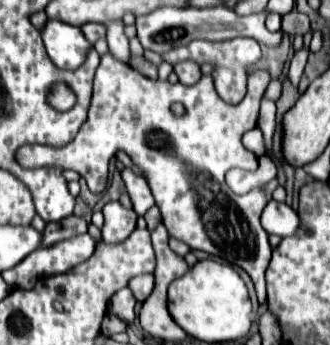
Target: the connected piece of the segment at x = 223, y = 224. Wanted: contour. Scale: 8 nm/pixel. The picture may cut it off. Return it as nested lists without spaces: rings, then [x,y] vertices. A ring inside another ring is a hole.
[[[106,51],[100,59],[100,65],[94,75],[94,93],[88,109],[88,117],[82,123],[78,135],[62,147],[50,147],[50,145],[24,145],[18,149],[18,163],[22,167],[58,167],[58,169],[72,169],[80,177],[86,179],[92,193],[102,193],[106,189],[106,173],[108,173],[108,161],[118,153],[124,151],[130,155],[130,159],[144,169],[146,181],[150,185],[150,191],[156,199],[156,205],[162,213],[162,223],[168,229],[168,235],[184,241],[190,245],[190,249],[206,251],[210,255],[220,255],[232,265],[242,267],[250,279],[256,285],[256,293],[260,303],[266,301],[266,283],[264,273],[270,263],[270,243],[268,235],[260,225],[260,215],[264,207],[268,205],[266,187],[256,187],[254,191],[246,195],[234,195],[230,187],[224,181],[224,175],[234,169],[246,169],[256,171],[258,169],[258,157],[248,151],[242,145],[242,135],[256,127],[258,123],[258,107],[260,99],[270,83],[270,75],[266,71],[256,71],[248,75],[248,93],[238,105],[222,103],[218,93],[214,91],[214,83],[210,75],[204,75],[196,85],[186,87],[182,83],[170,83],[160,79],[148,79],[140,75],[138,71],[130,69],[126,63],[118,61],[110,51]],[[172,103],[184,103],[186,113],[184,117],[174,117],[170,111]],[[196,171],[202,173],[202,191],[200,191],[200,209],[198,209],[198,191],[192,189],[192,177],[196,177]]]

